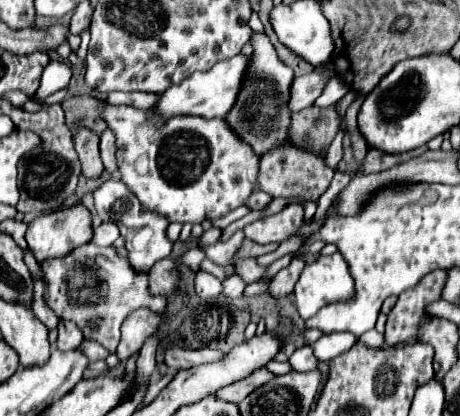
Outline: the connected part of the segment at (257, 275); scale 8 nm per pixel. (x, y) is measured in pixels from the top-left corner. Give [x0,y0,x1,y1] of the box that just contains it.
[235,257,267,283]

